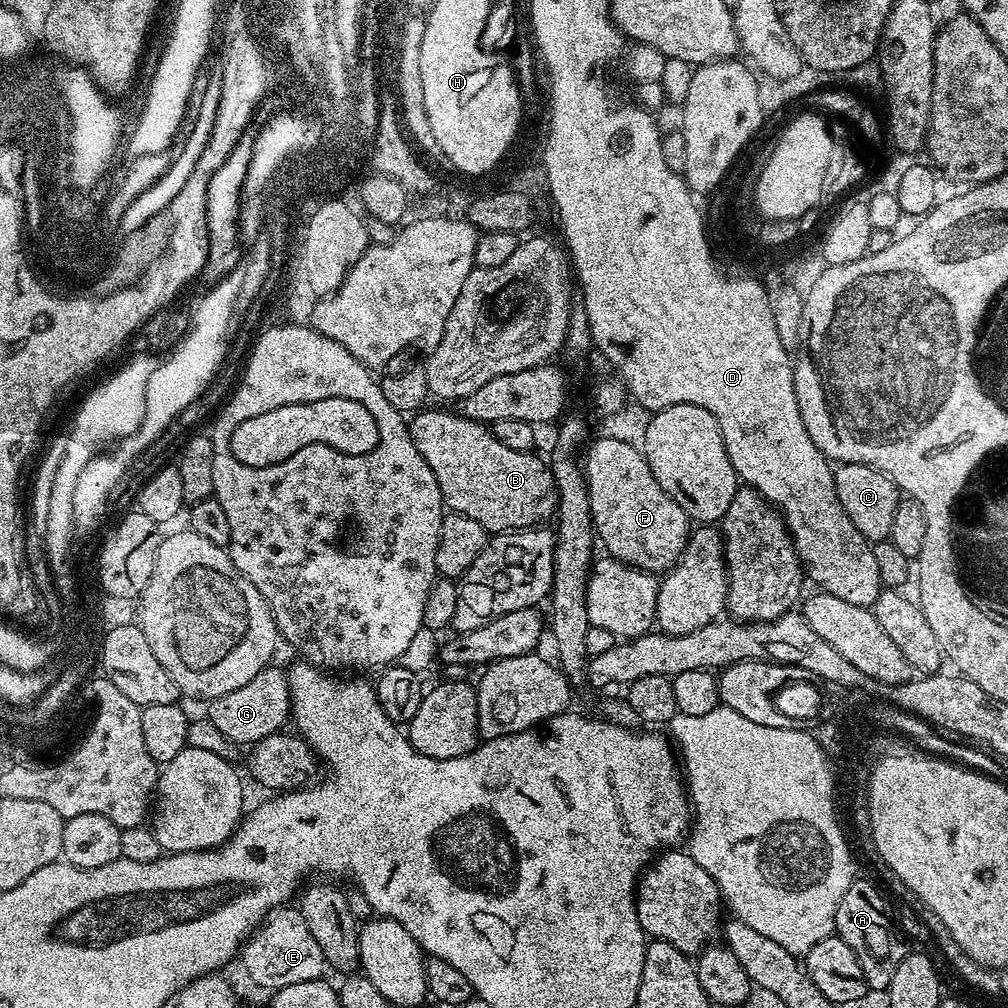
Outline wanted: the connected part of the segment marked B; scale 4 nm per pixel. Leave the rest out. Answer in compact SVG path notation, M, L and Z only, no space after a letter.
M428 406L411 417L408 429L414 446L418 446L418 454L426 458L430 470L434 470L434 478L438 478L445 505L455 515L474 518L485 532L499 534L505 530L540 526L547 521L544 519L548 515L551 517L557 511L556 484L551 467L544 465L535 451L510 450L510 446L492 435L489 425L480 424L454 410L443 412L440 408Z

